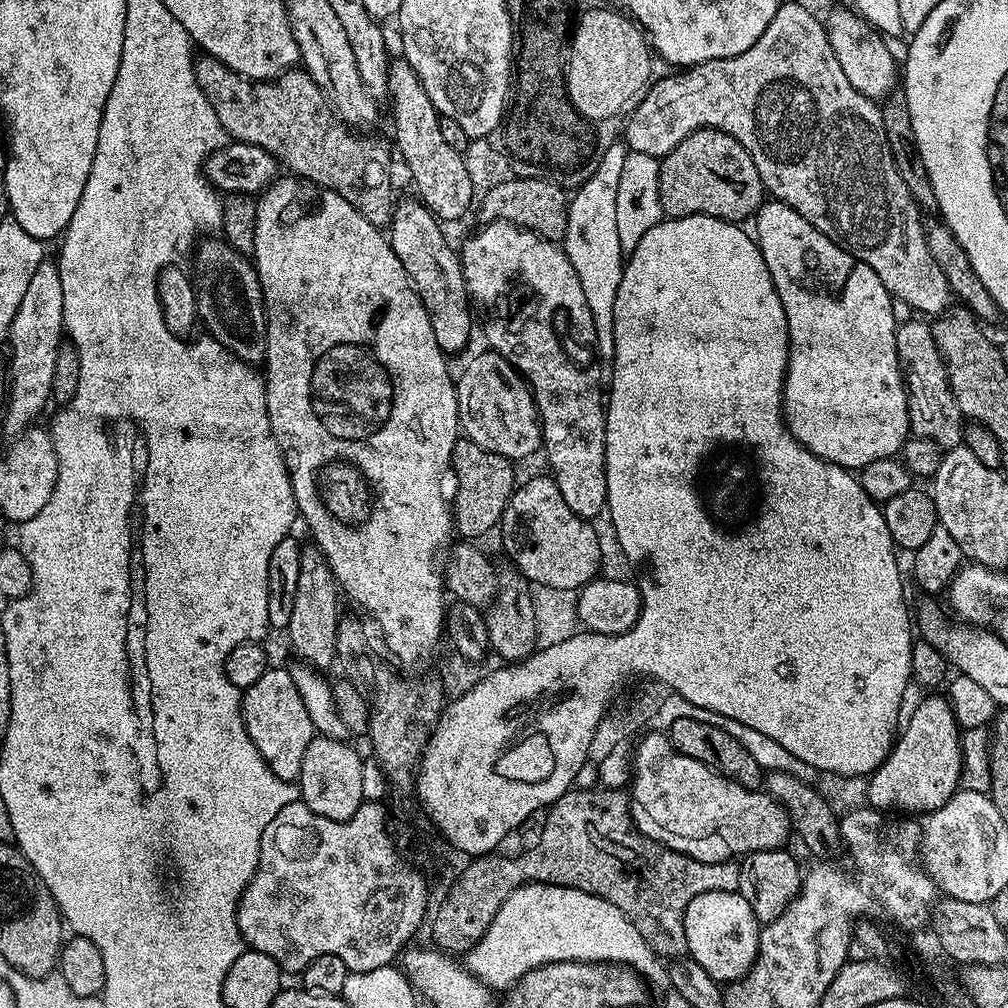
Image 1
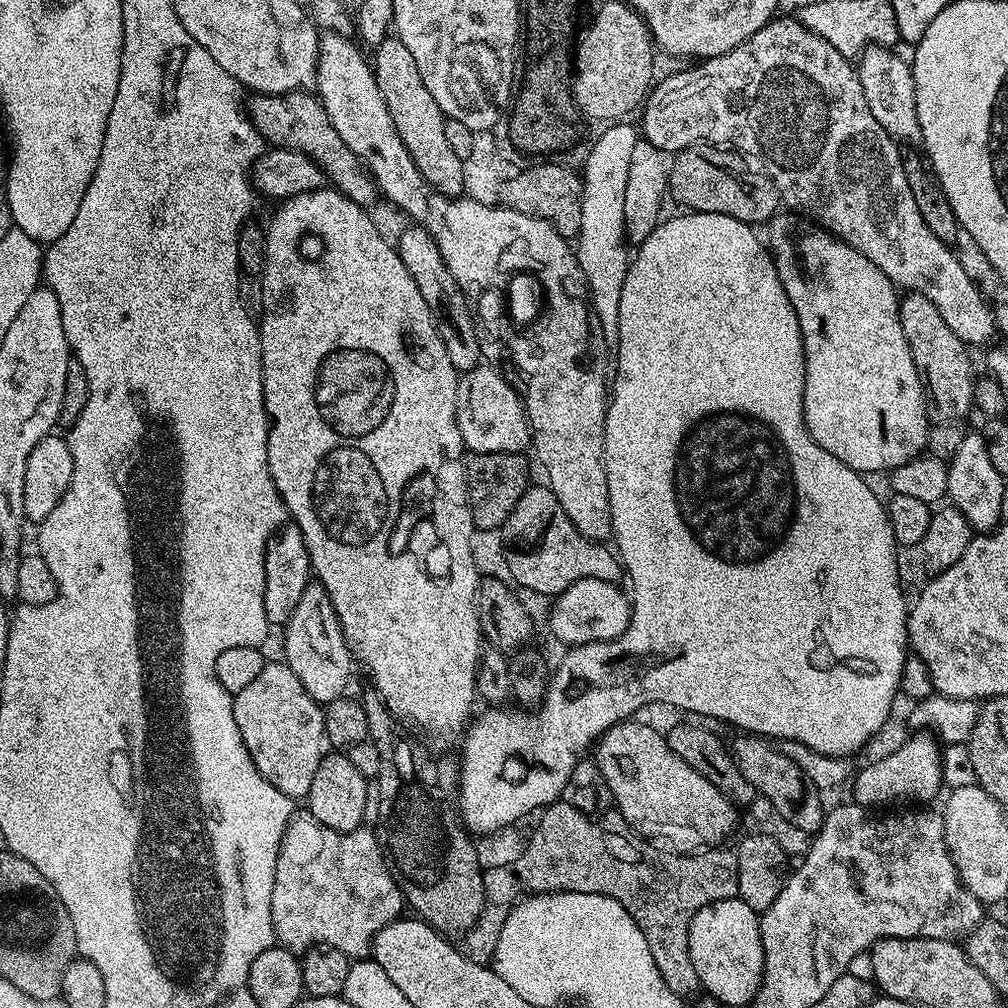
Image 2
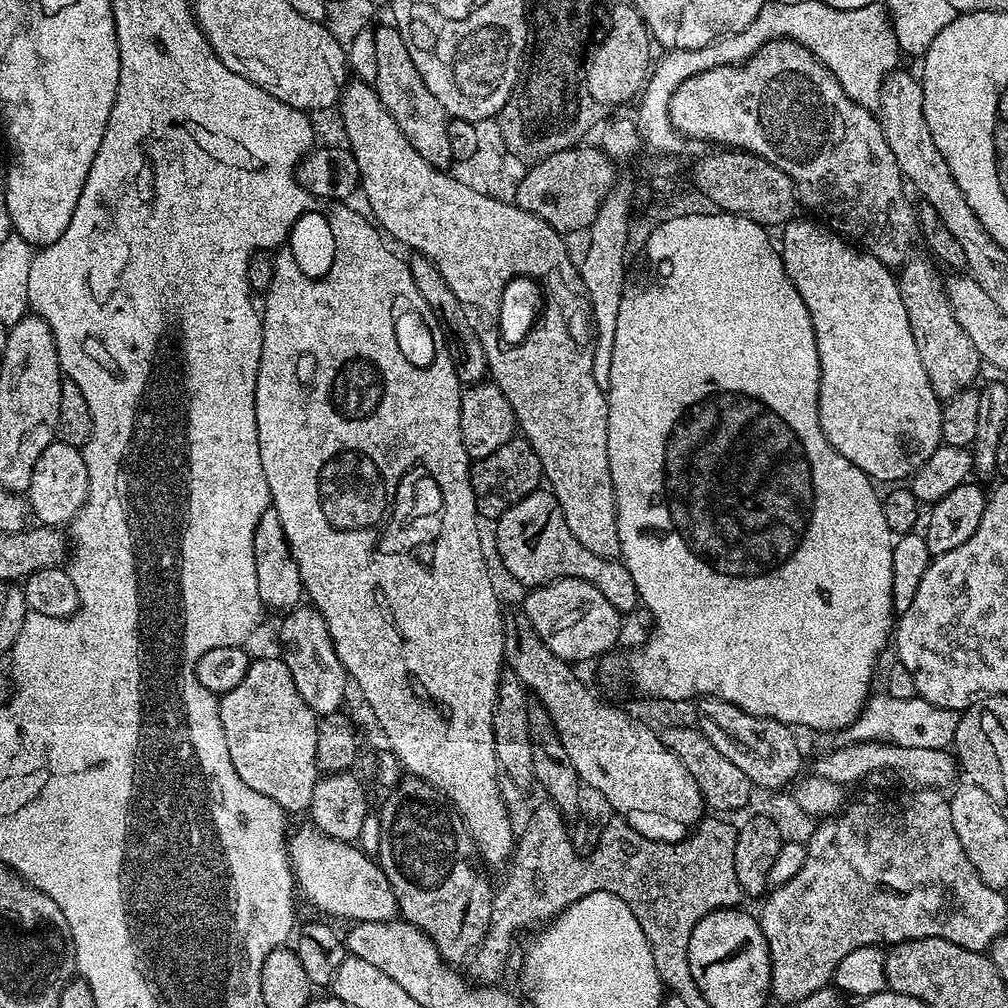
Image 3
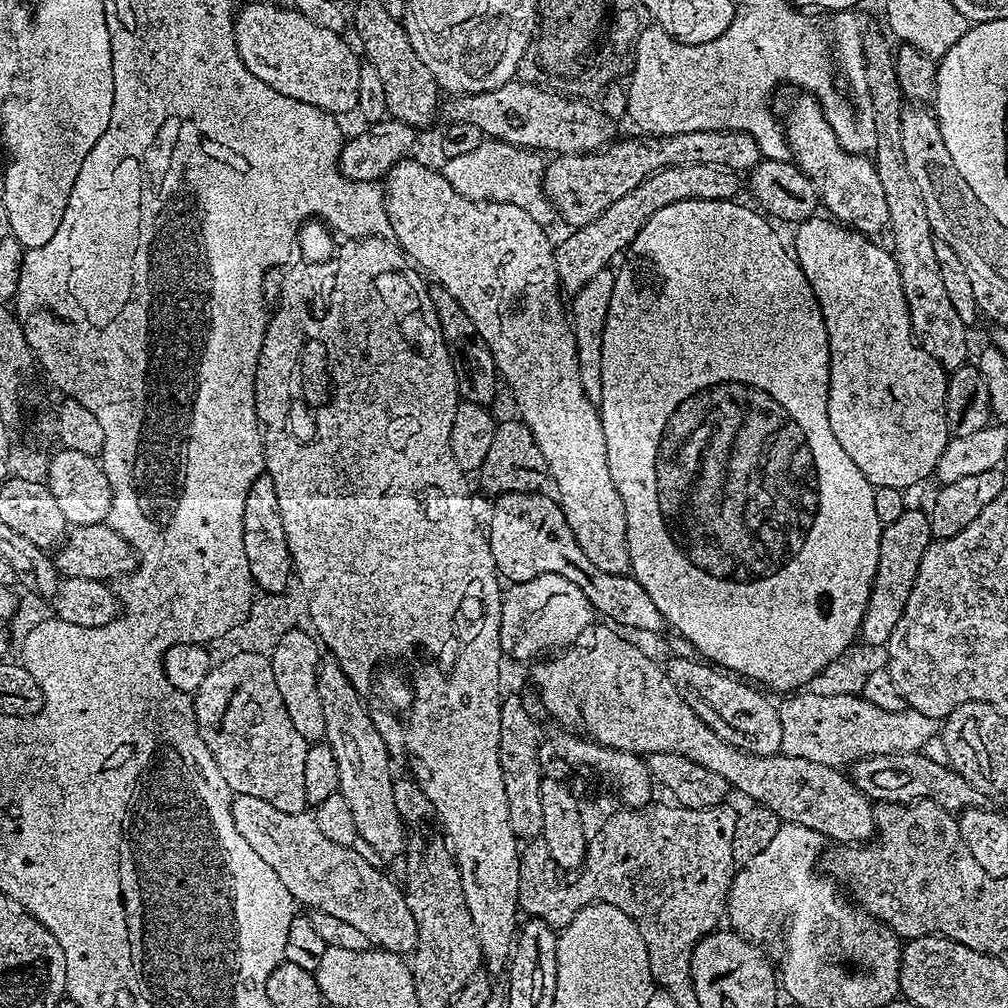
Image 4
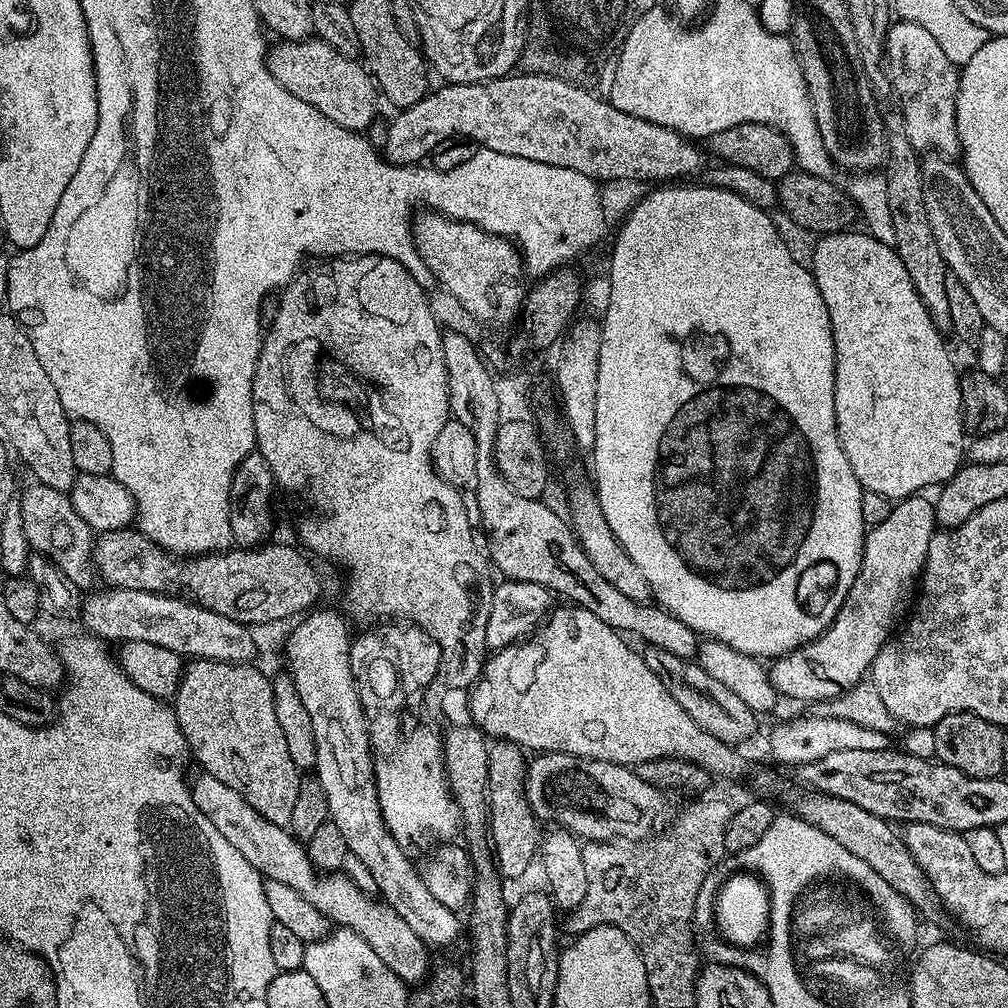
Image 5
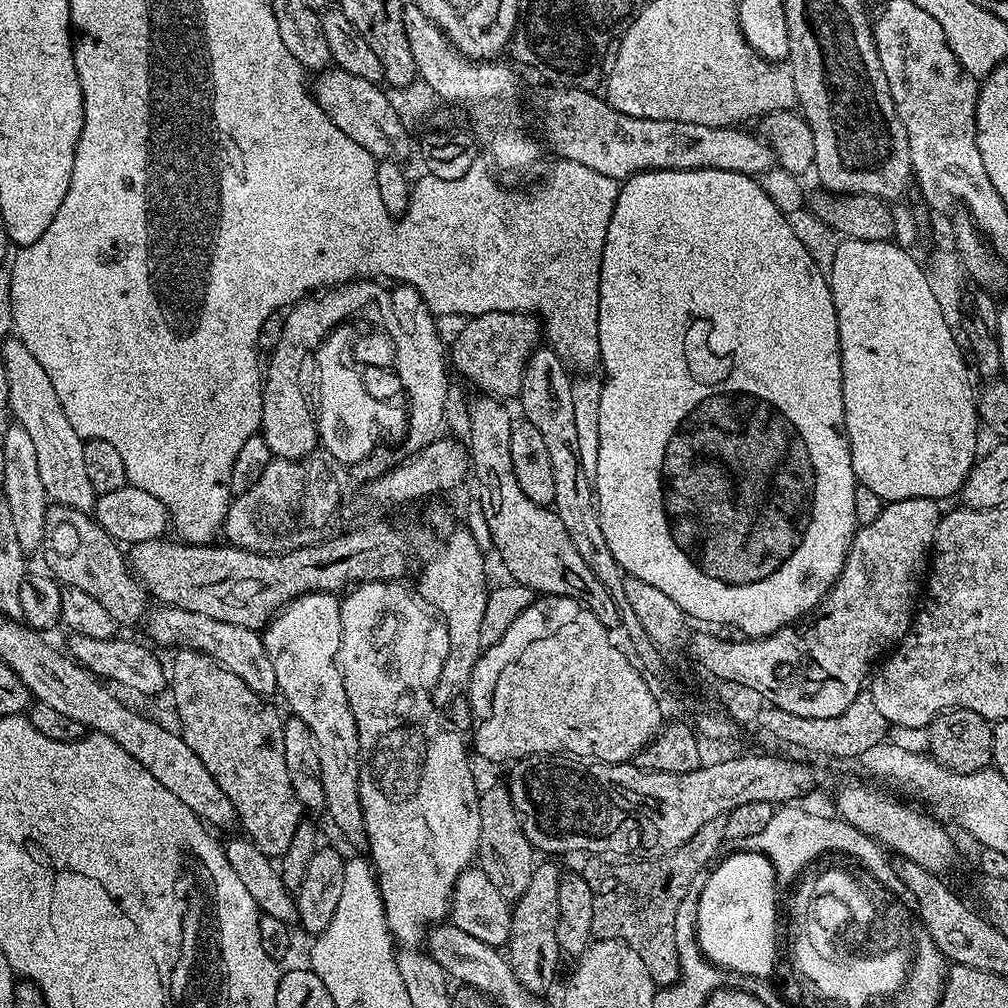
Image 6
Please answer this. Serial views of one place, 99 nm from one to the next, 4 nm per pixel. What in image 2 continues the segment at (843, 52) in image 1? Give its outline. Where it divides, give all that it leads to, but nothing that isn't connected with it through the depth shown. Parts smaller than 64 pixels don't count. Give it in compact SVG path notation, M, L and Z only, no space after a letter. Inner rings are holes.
M888 46L865 48L858 57L855 70L860 79L862 94L866 94L866 106L870 106L870 114L878 118L878 126L882 126L882 130L886 130L886 134L890 134L897 142L919 145L921 138L912 66L905 57L903 60L892 51L896 50Z

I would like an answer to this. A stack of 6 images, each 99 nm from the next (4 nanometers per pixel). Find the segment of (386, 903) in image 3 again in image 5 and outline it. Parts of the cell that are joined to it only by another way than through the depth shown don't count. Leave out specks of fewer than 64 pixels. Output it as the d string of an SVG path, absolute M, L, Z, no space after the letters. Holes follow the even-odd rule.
M228 790L228 804L212 804L212 816L207 820L261 876L290 886L302 894L321 917L364 938L380 960L406 985L416 986L427 979L429 949L403 918L384 902L370 898L344 874L321 874L314 868L305 847L290 831L262 818L236 790Z

